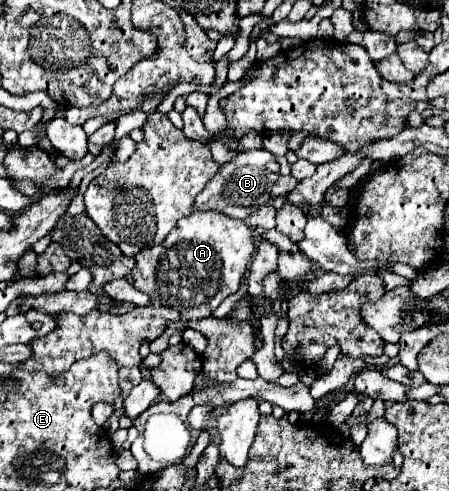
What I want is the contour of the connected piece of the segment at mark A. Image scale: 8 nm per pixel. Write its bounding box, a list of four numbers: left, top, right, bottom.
[20,211,254,375]

